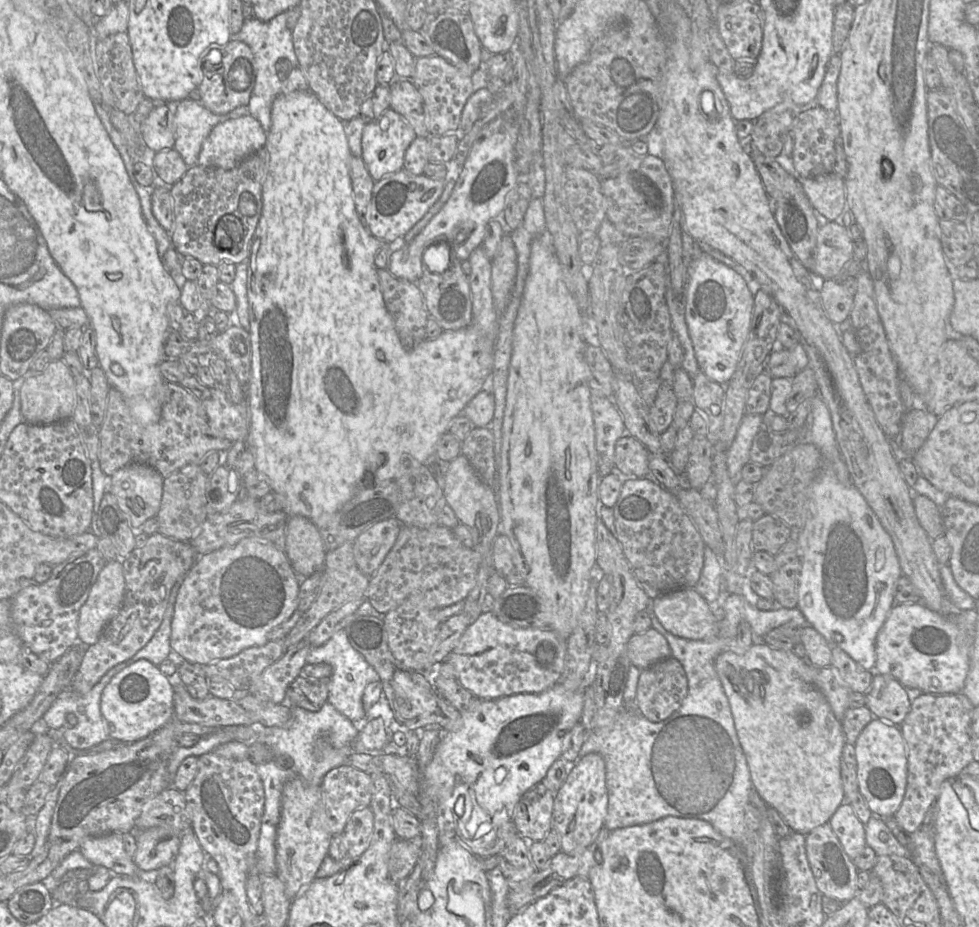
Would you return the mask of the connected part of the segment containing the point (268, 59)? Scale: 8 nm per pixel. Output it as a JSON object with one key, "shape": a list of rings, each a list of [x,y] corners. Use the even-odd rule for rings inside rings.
{"shape":[[[287,11],[278,14],[266,22],[260,21],[257,18],[245,20],[241,30],[232,36],[232,39],[237,39],[247,44],[253,53],[256,79],[247,106],[249,114],[261,124],[266,132],[270,130],[272,104],[278,96],[294,91],[309,90],[307,80],[295,55],[292,33],[287,28],[286,21]],[[281,59],[290,61],[292,66],[291,72],[286,78],[280,78],[277,71],[277,64]]]}

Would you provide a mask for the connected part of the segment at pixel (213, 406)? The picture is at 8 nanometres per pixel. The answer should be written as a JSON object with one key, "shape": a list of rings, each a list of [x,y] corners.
{"shape":[[[224,387],[210,389],[210,397],[202,401],[213,436],[234,443],[248,436],[249,408],[246,399],[241,403],[231,402]]]}

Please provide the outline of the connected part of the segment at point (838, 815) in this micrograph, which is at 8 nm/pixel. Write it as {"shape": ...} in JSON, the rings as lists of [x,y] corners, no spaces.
{"shape":[[[846,802],[837,808],[828,823],[853,861],[866,847],[865,825]]]}

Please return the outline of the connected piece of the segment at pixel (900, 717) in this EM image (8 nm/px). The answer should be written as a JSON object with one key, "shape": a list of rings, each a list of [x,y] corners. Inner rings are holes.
{"shape":[[[876,674],[866,692],[866,706],[874,717],[900,725],[910,711],[911,700],[921,693],[906,689],[890,675]]]}

